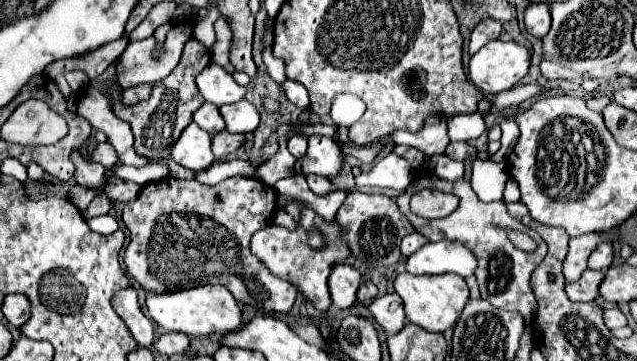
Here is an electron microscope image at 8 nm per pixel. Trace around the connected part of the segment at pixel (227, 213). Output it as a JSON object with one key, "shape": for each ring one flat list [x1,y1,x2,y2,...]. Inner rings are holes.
{"shape":[[228,177,218,185,202,185,196,179,162,179,142,187,138,197,126,203,122,219,130,231,130,245,124,253,124,263,134,281,146,291,180,291,200,287,208,283,224,285,238,303,246,303,258,309,288,313,296,301,298,289,274,277,260,259,250,253,250,237,262,227,270,225,276,211,276,191,254,177]]}

